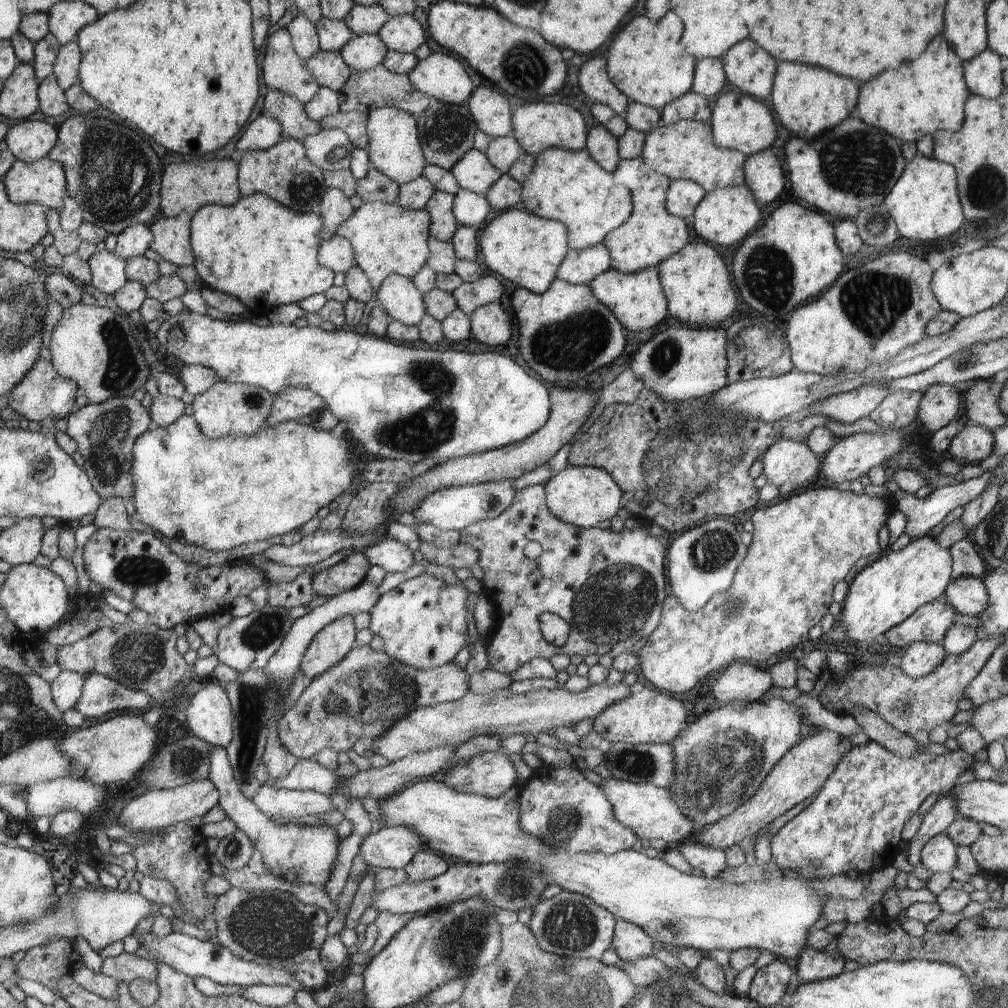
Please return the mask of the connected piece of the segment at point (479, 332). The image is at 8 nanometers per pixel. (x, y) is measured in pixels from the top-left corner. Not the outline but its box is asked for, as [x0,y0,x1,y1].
[469,302,512,346]

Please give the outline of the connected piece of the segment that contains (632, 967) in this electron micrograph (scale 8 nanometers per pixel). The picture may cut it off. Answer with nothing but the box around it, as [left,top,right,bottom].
[619,957,672,990]

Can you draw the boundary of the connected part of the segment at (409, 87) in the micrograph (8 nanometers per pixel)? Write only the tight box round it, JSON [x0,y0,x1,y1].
[339,63,432,117]

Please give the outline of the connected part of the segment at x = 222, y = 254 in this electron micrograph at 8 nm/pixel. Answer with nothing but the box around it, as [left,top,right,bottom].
[192,193,334,315]

